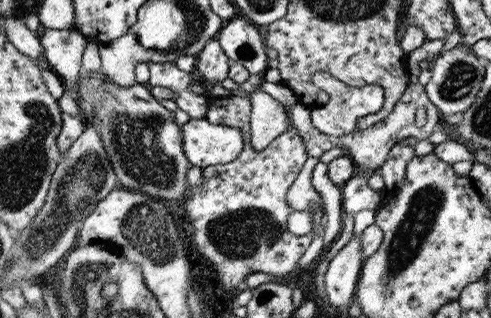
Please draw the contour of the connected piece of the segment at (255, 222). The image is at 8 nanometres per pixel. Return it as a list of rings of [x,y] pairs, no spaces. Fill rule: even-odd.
[[[209,94],[207,99],[208,106],[206,106],[204,119],[213,124],[240,130],[244,145],[234,161],[202,168],[200,186],[190,187],[186,198],[182,201],[182,207],[184,207],[186,221],[194,229],[190,235],[191,243],[200,253],[200,257],[204,257],[214,267],[220,289],[224,293],[236,294],[240,289],[239,284],[242,283],[242,279],[252,272],[272,274],[280,278],[294,271],[298,265],[298,259],[310,245],[312,237],[316,237],[316,233],[313,232],[298,237],[286,231],[286,217],[292,212],[292,209],[286,205],[286,190],[290,188],[290,184],[304,165],[307,153],[302,138],[292,121],[288,121],[290,122],[288,129],[275,137],[266,147],[260,150],[252,148],[248,129],[249,99],[232,95],[218,97]]]

